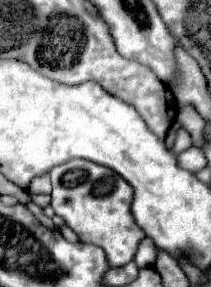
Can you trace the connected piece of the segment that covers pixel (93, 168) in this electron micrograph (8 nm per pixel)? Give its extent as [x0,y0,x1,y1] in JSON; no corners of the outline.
[51,159,145,267]

